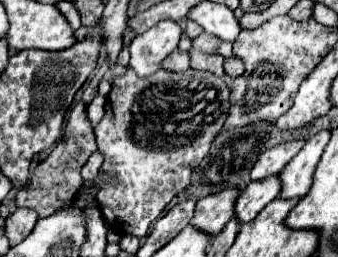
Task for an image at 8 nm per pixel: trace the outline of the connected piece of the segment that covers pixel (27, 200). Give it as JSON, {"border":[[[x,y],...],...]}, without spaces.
{"border":[[[79,102],[73,106],[67,126],[63,130],[61,140],[57,142],[57,146],[51,150],[51,154],[35,168],[35,172],[31,174],[29,182],[17,192],[17,206],[25,206],[25,208],[33,208],[37,210],[39,218],[49,216],[51,212],[57,212],[59,208],[63,208],[63,204],[71,202],[71,198],[75,196],[75,192],[81,186],[81,168],[85,166],[89,154],[97,148],[95,142],[95,134],[93,128],[87,120],[85,114],[85,102]]]}

